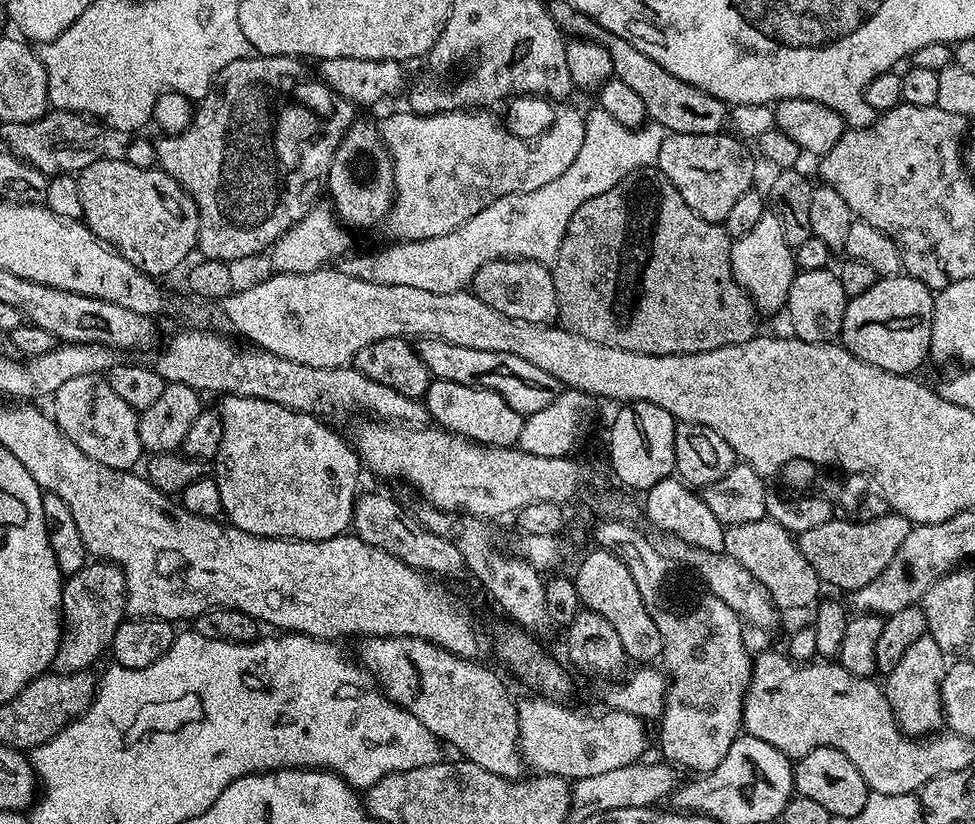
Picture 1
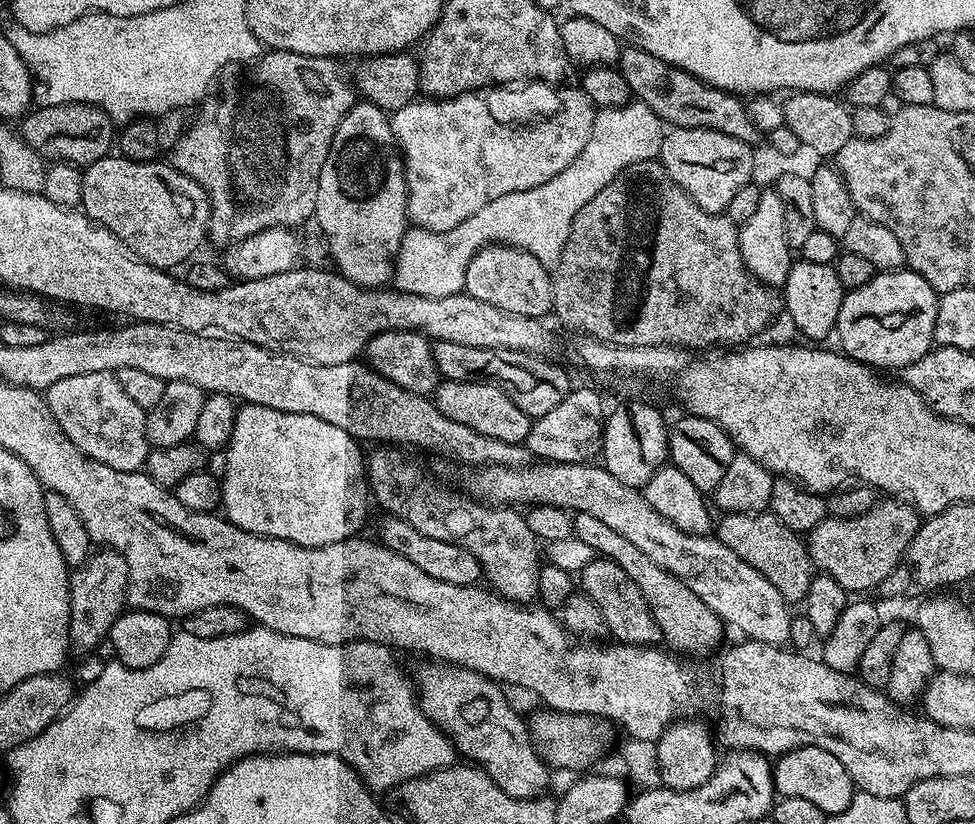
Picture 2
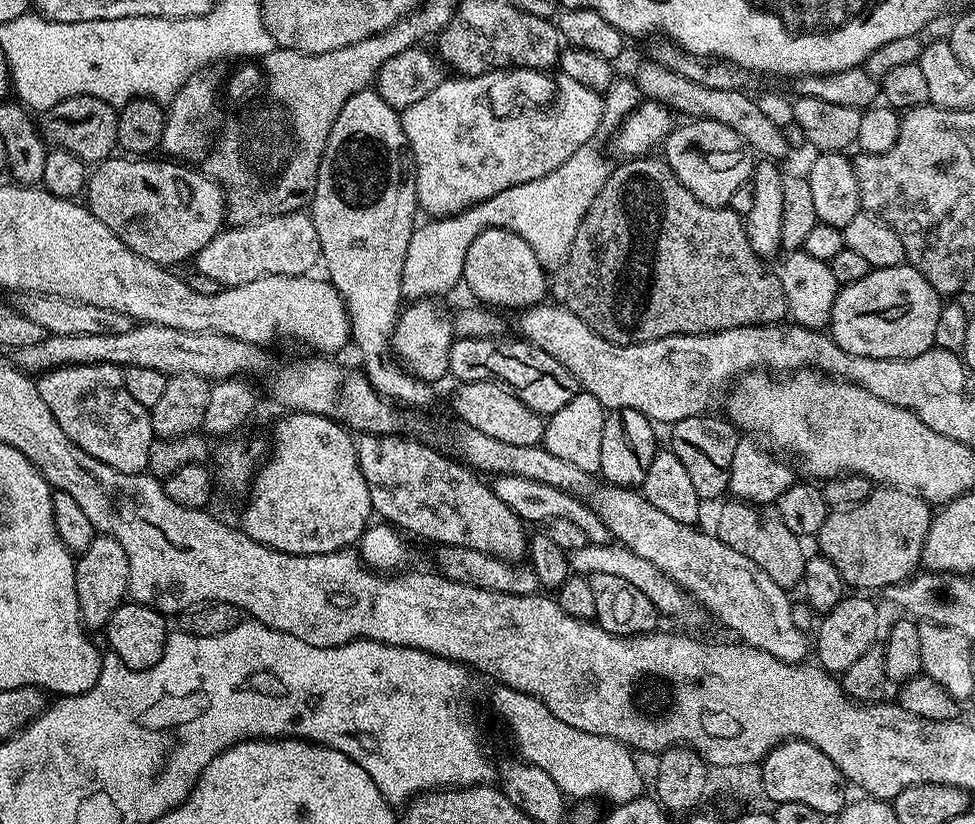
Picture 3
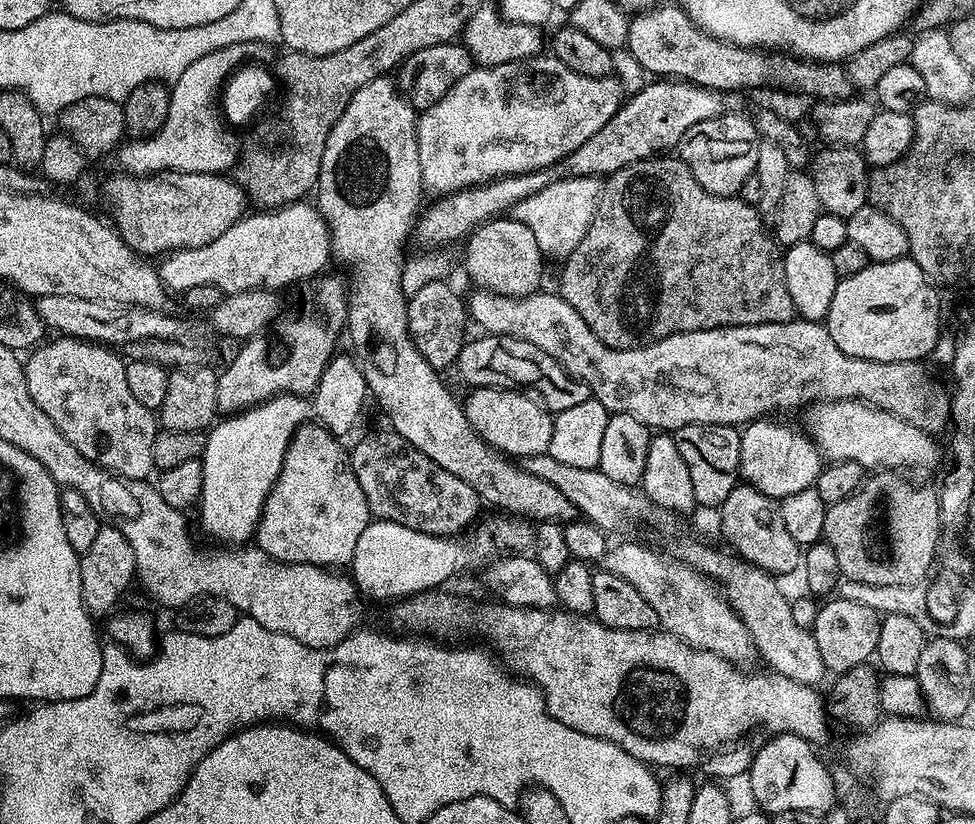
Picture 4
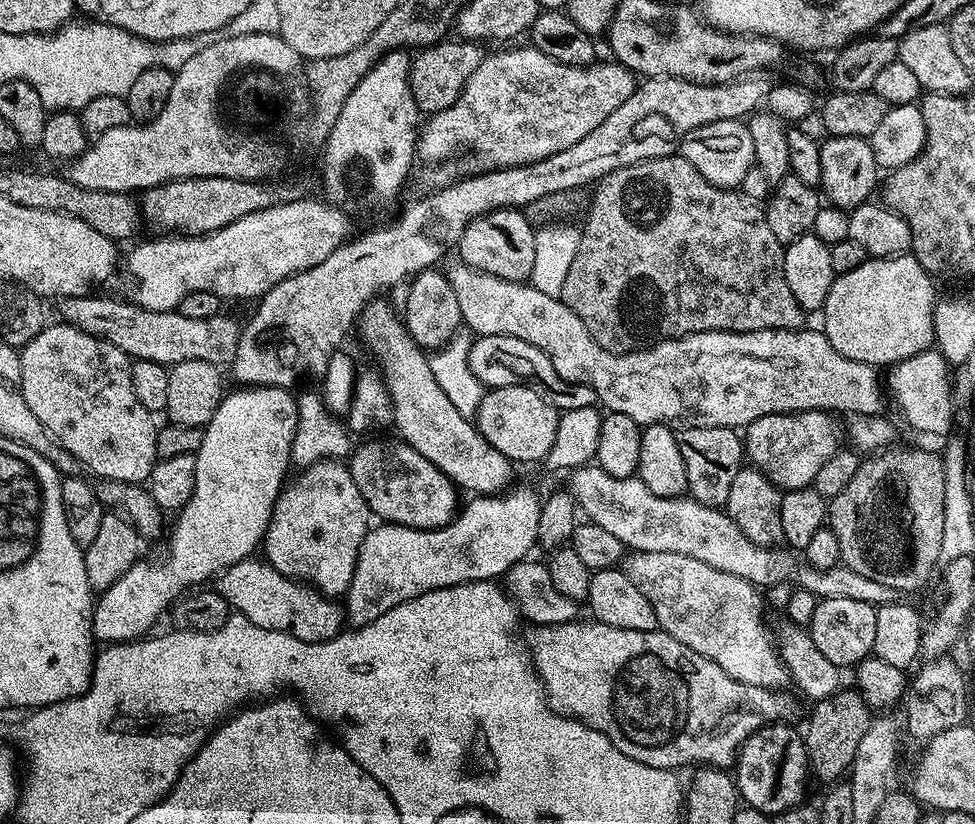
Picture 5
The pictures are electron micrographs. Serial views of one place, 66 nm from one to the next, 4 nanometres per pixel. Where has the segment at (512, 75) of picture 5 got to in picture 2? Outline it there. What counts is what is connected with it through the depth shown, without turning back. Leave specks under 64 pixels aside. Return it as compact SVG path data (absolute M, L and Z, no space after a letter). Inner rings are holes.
M521 82L515 86L493 86L483 89L480 92L463 92L460 96L449 96L447 98L417 98L411 100L402 110L391 113L392 129L396 143L402 146L402 155L404 157L404 177L408 183L408 218L417 228L425 228L431 232L445 232L454 230L458 222L466 222L470 214L478 214L486 202L494 202L494 198L502 198L502 194L514 194L522 190L530 190L534 186L542 186L542 182L550 182L554 174L562 174L578 154L582 154L582 146L590 138L590 130L594 126L594 118L598 111L595 104L589 100L579 87L564 88L565 86L553 86L551 84L542 84L539 82ZM485 96L488 100L497 100L500 103L500 113L495 116L492 108L483 100Z

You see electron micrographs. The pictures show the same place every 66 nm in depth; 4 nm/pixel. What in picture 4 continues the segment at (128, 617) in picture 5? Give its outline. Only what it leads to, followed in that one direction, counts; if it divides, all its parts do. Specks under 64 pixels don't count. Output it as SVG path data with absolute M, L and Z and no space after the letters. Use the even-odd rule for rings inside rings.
M274 396L271 400L265 400L262 404L255 404L252 408L245 408L243 412L225 415L223 418L217 419L213 423L210 431L207 433L208 441L206 442L206 450L200 460L202 466L202 494L198 505L198 513L200 512L200 528L208 536L213 536L213 541L219 542L224 546L244 546L249 543L256 535L256 527L260 521L260 515L264 509L266 498L270 494L270 490L274 486L274 482L278 478L278 474L282 468L282 462L286 456L288 443L292 440L292 434L305 423L313 415L313 405L309 403L303 396Z

